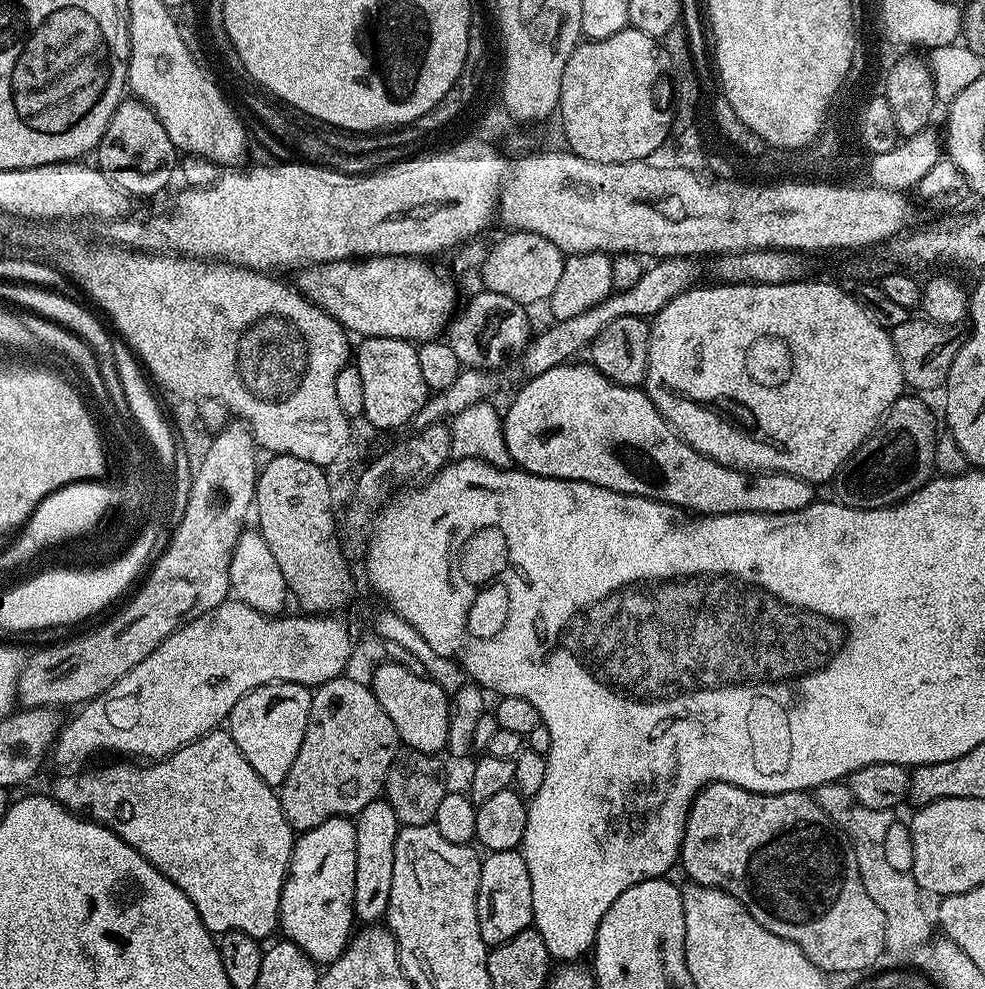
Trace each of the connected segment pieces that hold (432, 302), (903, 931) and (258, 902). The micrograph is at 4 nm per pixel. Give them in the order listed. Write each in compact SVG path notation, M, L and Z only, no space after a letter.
M370 256L354 260L335 260L329 264L310 264L299 269L294 281L301 296L330 314L349 333L357 337L398 338L423 342L435 340L447 329L458 311L456 288L444 276L438 276L429 261L414 256Z
M844 782L824 784L815 789L814 799L820 809L852 842L854 858L858 858L858 874L862 874L862 886L866 886L866 894L874 898L878 910L882 910L886 918L885 949L900 956L903 952L912 952L915 948L922 947L924 943L925 947L933 935L933 925L930 923L929 913L928 916L924 913L924 904L920 901L922 890L916 885L911 872L894 870L894 866L890 866L886 859L886 830L890 830L894 822L893 813L886 810L870 810L870 806L862 806L862 802L858 802L854 794L850 794L848 785Z
M227 730L208 732L194 742L155 762L120 762L109 768L76 770L56 784L54 798L81 818L112 829L160 873L198 910L198 918L213 934L241 932L263 941L280 922L282 886L292 857L294 829L280 805L277 789L258 778L254 766L242 758L242 750Z

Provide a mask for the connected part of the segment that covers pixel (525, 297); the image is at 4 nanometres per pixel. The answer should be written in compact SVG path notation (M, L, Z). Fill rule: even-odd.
M509 231L492 249L487 249L479 269L484 279L483 287L494 294L506 294L506 298L514 298L514 302L525 306L533 306L539 302L547 302L550 294L558 286L562 278L562 266L566 256L542 234L533 232Z

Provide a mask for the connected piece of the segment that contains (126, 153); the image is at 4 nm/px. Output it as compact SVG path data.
M124 98L121 99L120 105L114 110L114 114L110 118L110 122L106 126L106 134L102 134L100 139L100 147L95 149L94 157L96 156L95 163L98 165L100 171L106 173L116 185L121 188L124 192L127 192L129 197L137 198L136 196L152 196L155 192L160 192L168 183L171 182L172 176L174 180L174 173L178 168L178 149L173 146L170 142L170 134L166 134L166 129L163 128L162 122L158 122L158 118L153 114L143 102L135 98Z

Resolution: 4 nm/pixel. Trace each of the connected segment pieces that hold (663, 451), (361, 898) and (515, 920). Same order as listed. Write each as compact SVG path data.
M580 362L560 364L554 370L546 370L546 374L538 374L523 381L518 388L520 393L513 398L512 405L509 406L508 412L506 408L506 411L503 413L504 437L506 438L508 453L512 459L512 464L519 468L521 472L529 472L530 474L538 474L539 476L549 476L555 480L581 480L582 482L590 482L594 486L602 486L606 490L625 492L631 496L645 496L646 498L657 500L663 504L672 504L676 508L682 508L701 516L721 516L722 514L730 514L731 512L793 512L794 510L802 510L806 505L813 503L813 485L802 478L791 476L785 472L770 472L767 474L742 472L739 468L727 468L718 462L707 460L707 458L695 452L687 442L677 436L676 431L666 422L666 418L662 418L662 414L656 409L654 402L650 402L650 398L643 387L627 388L626 386L612 384L610 378L603 376L597 368L592 367L591 363L576 363Z
M371 800L354 817L356 826L356 861L354 862L354 902L352 911L357 921L376 922L388 911L390 885L394 878L394 846L402 825L387 800Z
M519 851L488 852L480 861L480 881L476 895L480 937L489 946L505 944L514 934L532 924L532 891L530 874Z

